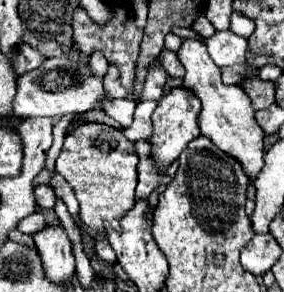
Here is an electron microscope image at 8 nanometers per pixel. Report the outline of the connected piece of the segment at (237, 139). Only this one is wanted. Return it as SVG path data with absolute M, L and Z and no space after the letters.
M185 39L181 49L177 51L179 61L185 67L183 85L191 89L201 99L201 115L199 127L205 137L209 137L219 149L231 153L237 161L241 161L243 171L249 179L253 179L263 167L263 129L255 121L255 109L251 105L249 95L239 85L225 85L221 79L221 69L211 61L205 45L201 41Z

